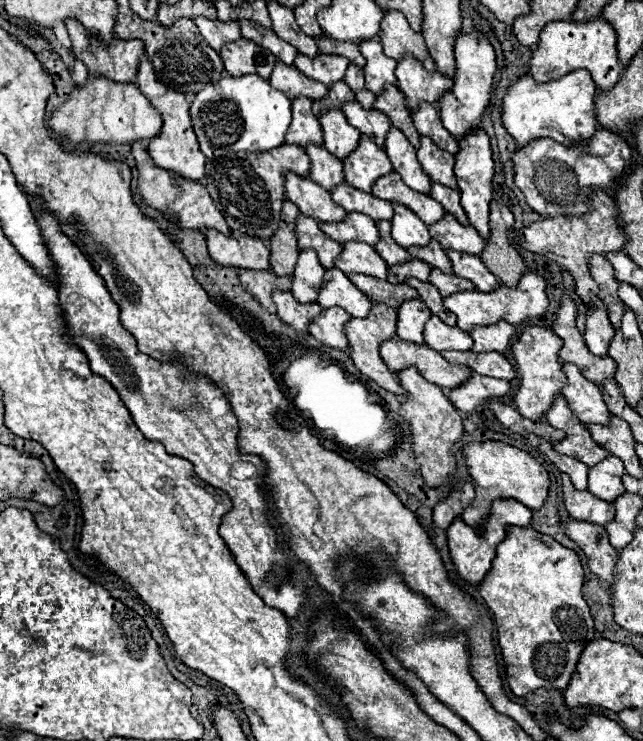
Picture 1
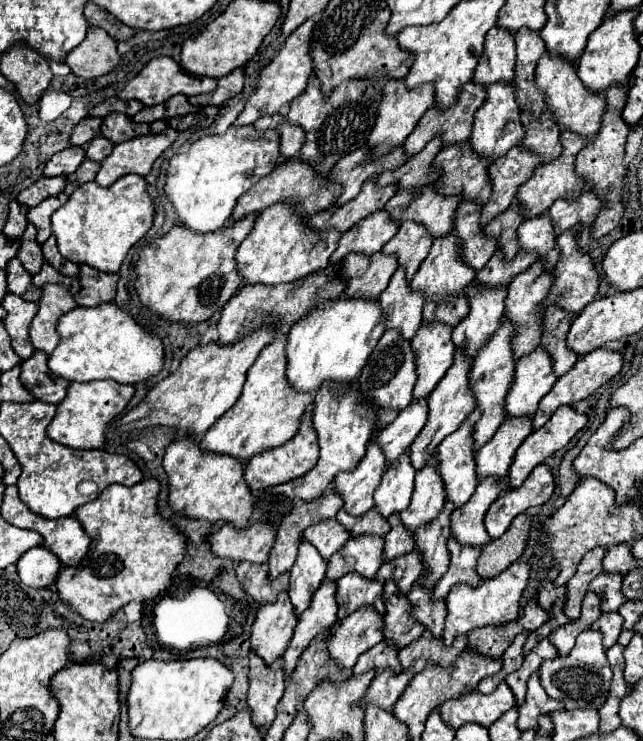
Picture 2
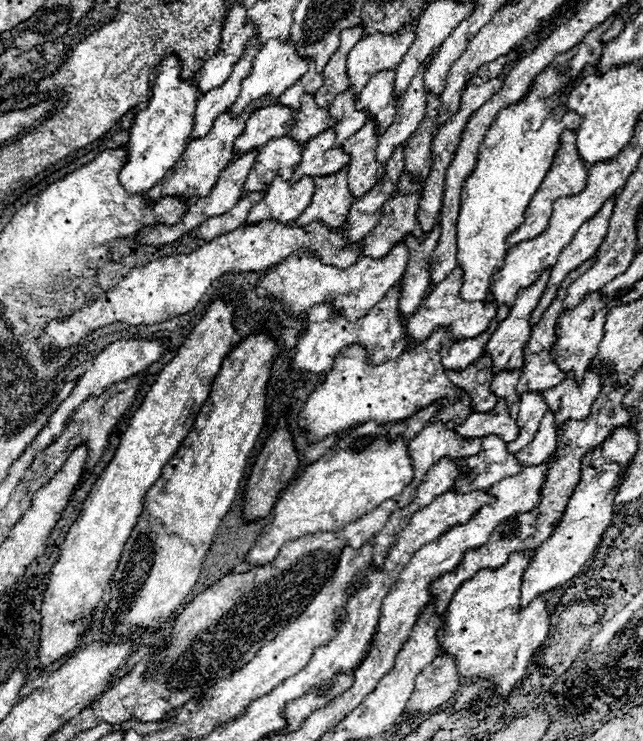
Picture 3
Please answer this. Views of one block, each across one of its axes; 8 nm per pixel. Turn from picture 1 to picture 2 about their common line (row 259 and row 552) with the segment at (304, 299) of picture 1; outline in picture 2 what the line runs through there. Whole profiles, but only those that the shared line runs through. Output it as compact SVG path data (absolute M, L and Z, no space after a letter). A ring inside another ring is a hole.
M300 542L298 560L290 570L290 588L288 596L294 606L294 614L300 616L312 602L312 594L320 588L326 572L326 562L318 554L318 550L308 544Z

